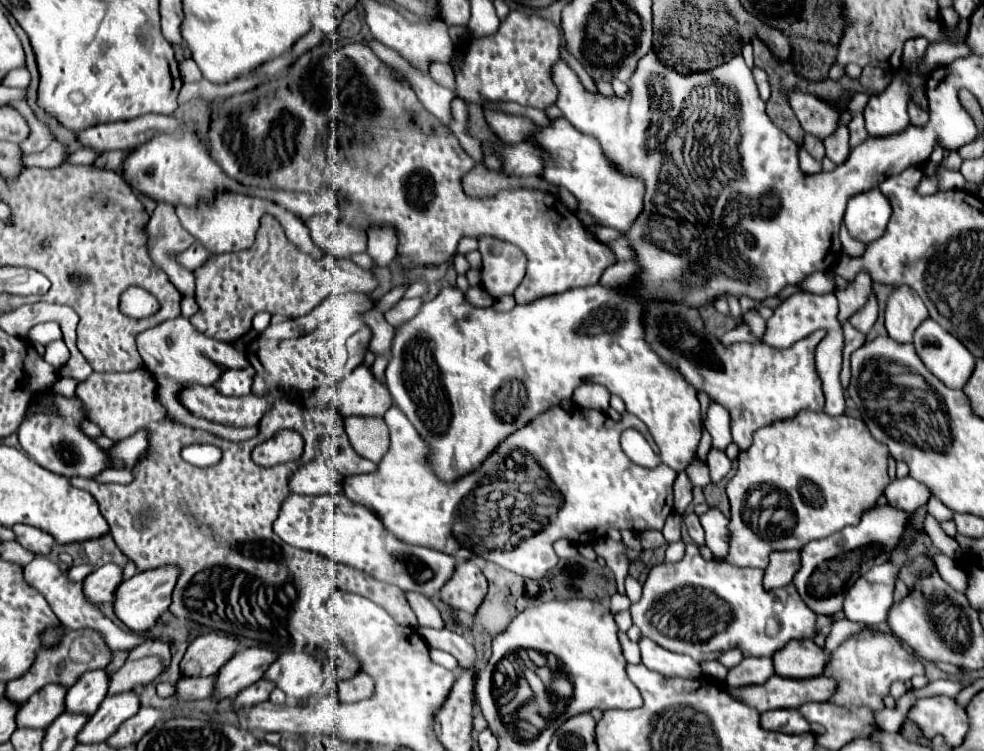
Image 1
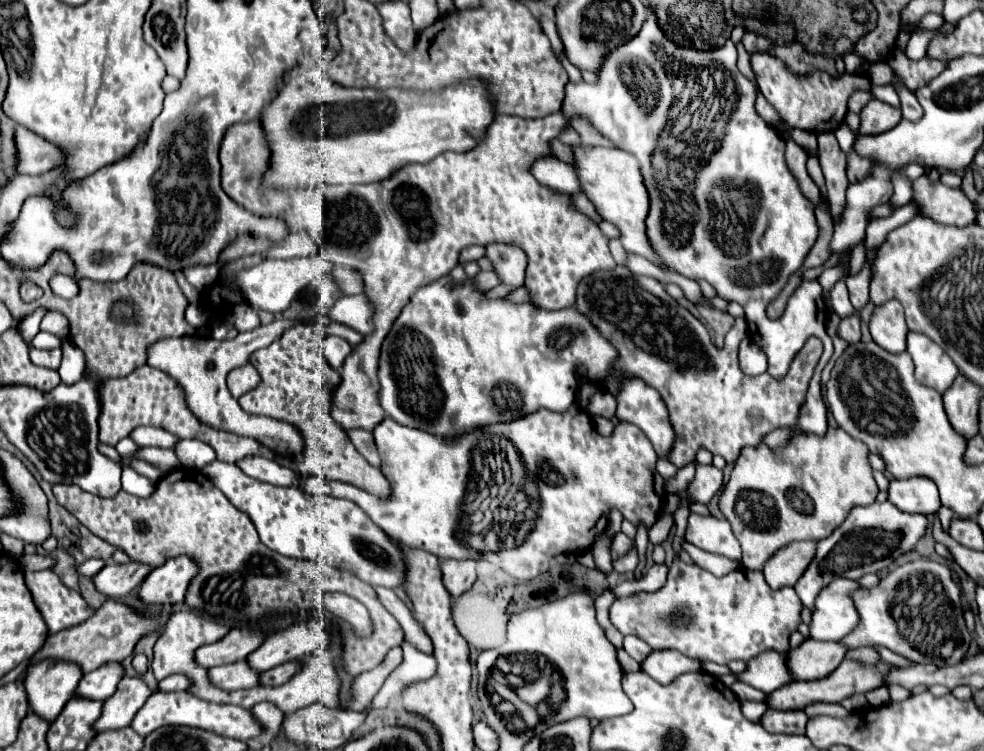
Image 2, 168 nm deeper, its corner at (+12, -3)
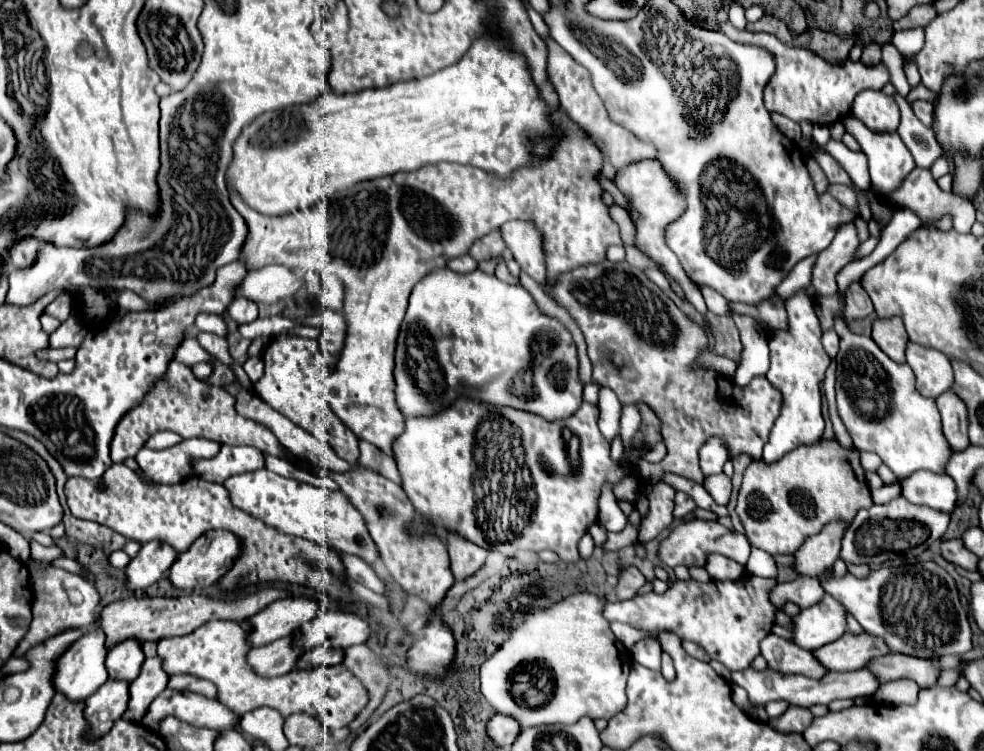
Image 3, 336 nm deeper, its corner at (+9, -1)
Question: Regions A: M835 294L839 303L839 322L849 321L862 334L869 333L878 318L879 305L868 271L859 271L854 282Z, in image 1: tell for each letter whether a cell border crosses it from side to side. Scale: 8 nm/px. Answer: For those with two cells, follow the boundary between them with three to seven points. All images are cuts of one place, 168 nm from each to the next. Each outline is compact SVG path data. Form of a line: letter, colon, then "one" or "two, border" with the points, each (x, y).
A: two, border (872, 289), (864, 304), (848, 320)

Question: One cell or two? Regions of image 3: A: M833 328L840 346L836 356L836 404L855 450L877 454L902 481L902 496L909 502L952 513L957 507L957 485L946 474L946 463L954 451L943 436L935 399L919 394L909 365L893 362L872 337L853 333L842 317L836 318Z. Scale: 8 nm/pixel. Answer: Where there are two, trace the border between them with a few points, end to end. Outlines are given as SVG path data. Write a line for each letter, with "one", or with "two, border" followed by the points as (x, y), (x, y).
A: two, border (945, 473), (918, 469), (901, 480)

